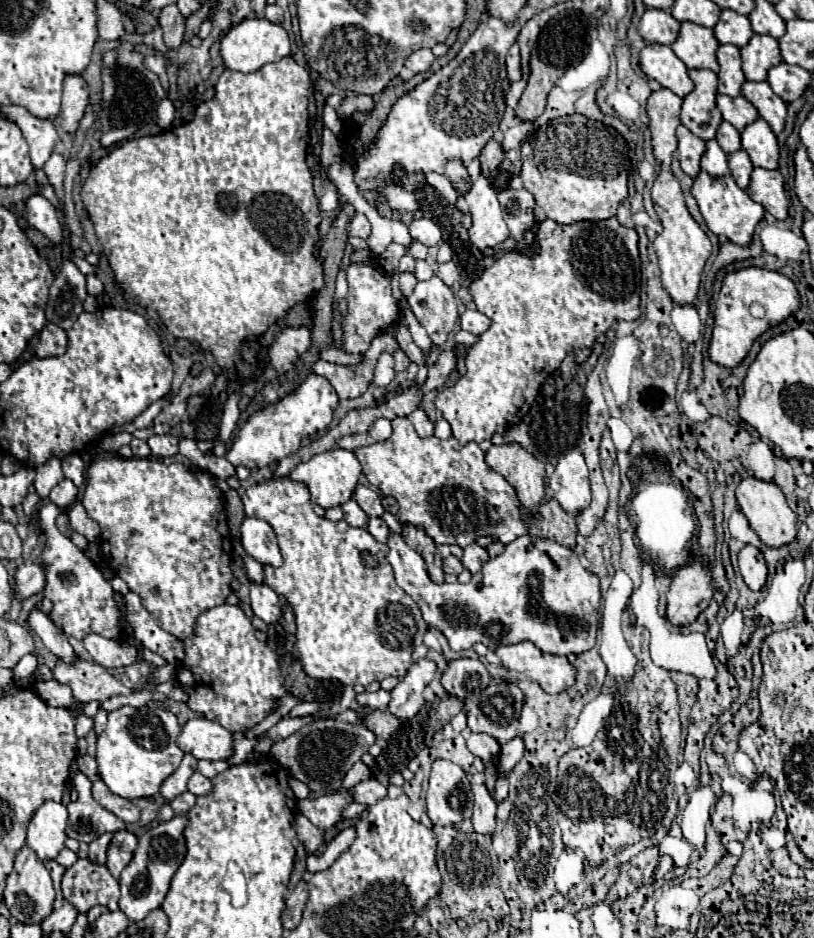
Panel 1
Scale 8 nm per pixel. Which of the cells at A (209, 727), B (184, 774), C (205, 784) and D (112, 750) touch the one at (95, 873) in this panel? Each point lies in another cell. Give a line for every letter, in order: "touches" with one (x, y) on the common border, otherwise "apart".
A: apart
B: apart
C: apart
D: apart

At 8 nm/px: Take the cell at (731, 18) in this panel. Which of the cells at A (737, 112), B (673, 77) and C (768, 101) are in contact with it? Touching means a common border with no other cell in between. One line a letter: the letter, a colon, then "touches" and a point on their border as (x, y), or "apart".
A: apart
B: apart
C: apart

